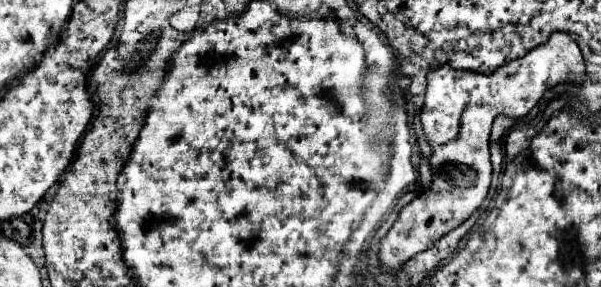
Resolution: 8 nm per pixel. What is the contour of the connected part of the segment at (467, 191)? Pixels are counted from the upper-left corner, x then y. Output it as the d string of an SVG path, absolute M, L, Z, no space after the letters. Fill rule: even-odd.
M553 32L545 44L539 44L523 58L499 66L491 74L455 70L449 64L429 72L421 124L433 150L429 158L433 180L427 192L401 208L397 222L379 244L379 258L409 260L427 250L437 240L437 232L441 238L441 234L463 224L489 192L491 160L487 142L495 116L505 114L509 118L523 118L547 92L547 82L549 88L563 82L579 84L583 82L583 74L585 60L581 50L565 32Z

